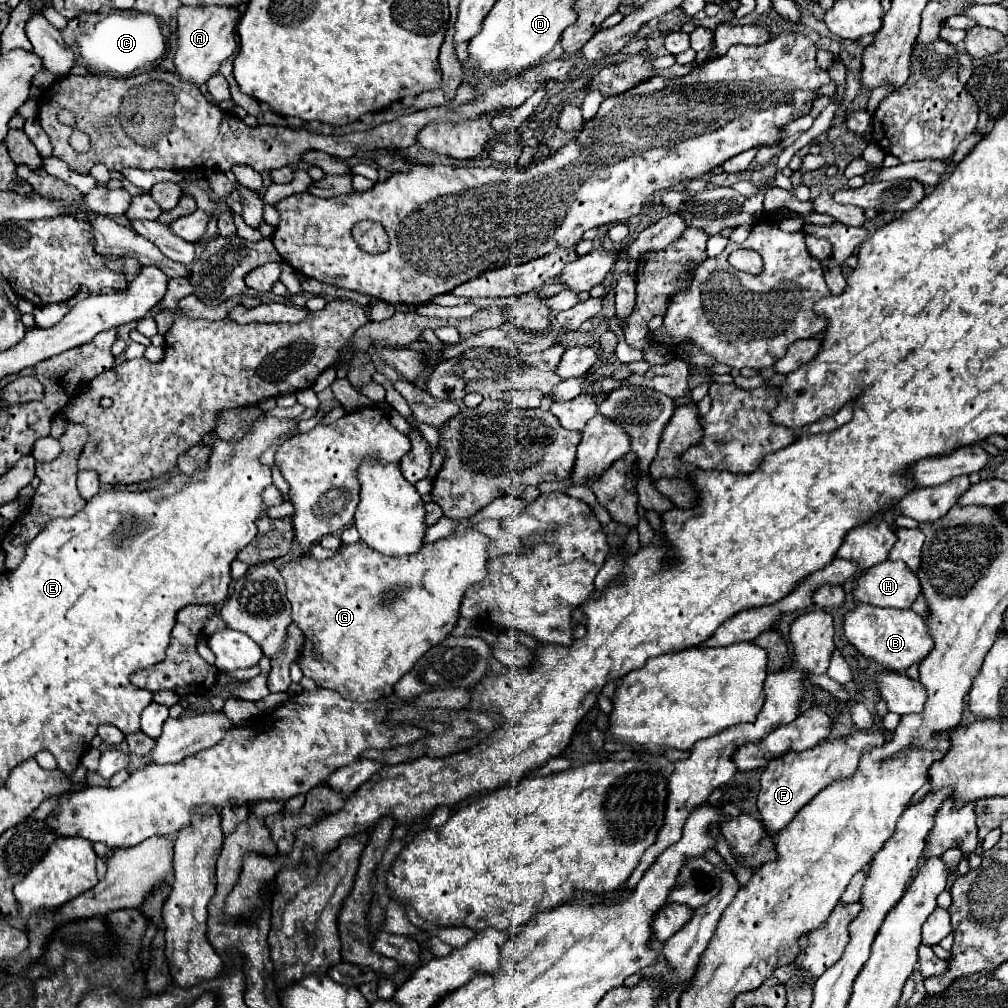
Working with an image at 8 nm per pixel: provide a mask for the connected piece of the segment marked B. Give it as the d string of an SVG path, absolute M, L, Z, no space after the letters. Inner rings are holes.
M858 603L844 617L844 637L864 655L892 671L906 671L912 663L922 661L934 647L928 625L912 609L882 609L870 603Z

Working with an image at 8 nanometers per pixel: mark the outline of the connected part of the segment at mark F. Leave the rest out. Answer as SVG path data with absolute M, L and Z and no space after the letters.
M856 731L846 739L820 743L812 749L802 753L790 751L780 757L774 757L760 779L760 793L758 793L758 811L762 815L762 823L766 827L766 835L776 837L792 819L794 815L810 803L824 787L832 785L834 781L850 777L860 761L860 753L864 749L872 749L884 743L884 735L880 731Z

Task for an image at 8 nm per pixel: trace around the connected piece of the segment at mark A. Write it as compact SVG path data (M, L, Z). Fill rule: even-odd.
M180 7L178 9L178 45L174 53L174 71L188 83L200 87L212 75L218 73L222 61L226 61L238 47L234 27L240 19L238 9L228 7Z

